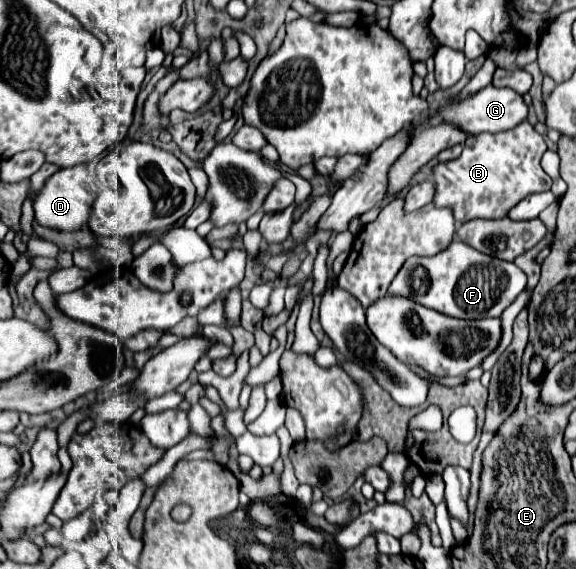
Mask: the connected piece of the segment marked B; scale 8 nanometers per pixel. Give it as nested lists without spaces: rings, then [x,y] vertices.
[[[523,121],[521,125],[517,125],[511,131],[503,131],[503,133],[495,133],[495,135],[491,135],[491,133],[469,135],[469,139],[465,141],[463,153],[457,159],[447,161],[447,163],[437,163],[433,167],[433,181],[435,181],[433,203],[437,207],[449,207],[455,215],[455,221],[459,221],[459,223],[479,219],[479,217],[483,217],[483,219],[507,217],[507,211],[511,211],[527,195],[551,189],[553,179],[539,165],[545,149],[547,149],[547,145],[545,145],[543,137],[533,129],[533,125],[529,121]]]

